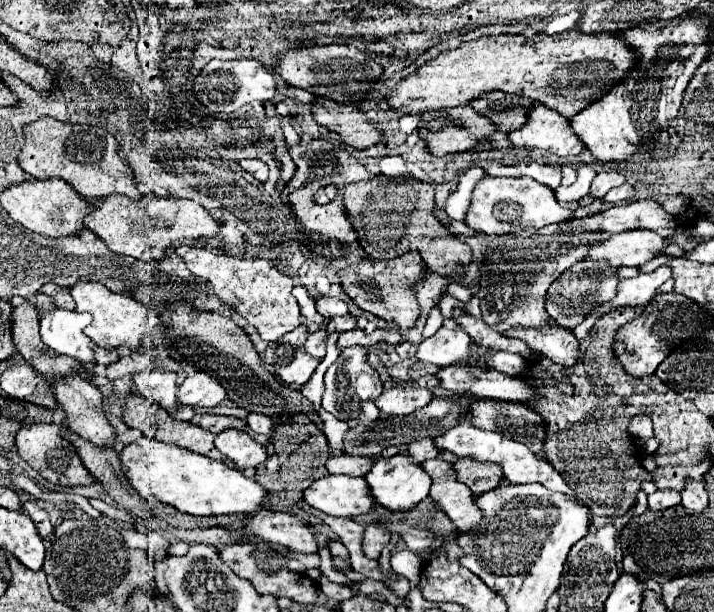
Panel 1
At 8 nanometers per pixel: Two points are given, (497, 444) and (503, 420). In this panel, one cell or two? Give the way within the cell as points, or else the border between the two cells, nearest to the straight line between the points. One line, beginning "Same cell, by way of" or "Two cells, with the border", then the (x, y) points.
Two cells, with the border (470, 421), (478, 429), (495, 431), (505, 435), (508, 439), (524, 443), (532, 453), (537, 454)

